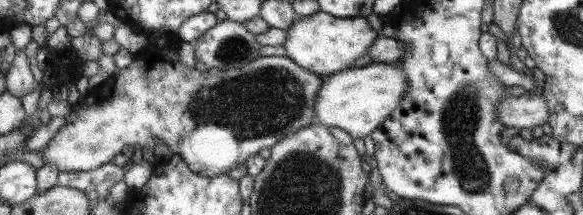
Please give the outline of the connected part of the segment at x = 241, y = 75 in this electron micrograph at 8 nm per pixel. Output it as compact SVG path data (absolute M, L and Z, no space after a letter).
M171 43L169 44L169 60L165 62L165 76L163 76L163 60L147 62L147 60L141 60L141 58L139 60L133 59L126 68L118 69L117 74L114 76L108 76L100 84L90 89L88 88L84 96L84 102L77 103L74 106L71 105L72 114L65 116L64 124L51 136L46 146L38 150L38 154L40 154L44 164L52 164L58 172L63 172L64 170L83 172L95 170L101 165L111 163L113 156L121 152L123 146L133 148L134 146L137 146L137 148L147 146L147 148L152 149L154 146L162 144L171 149L173 156L179 157L179 154L183 154L183 158L187 158L187 162L203 162L203 174L227 175L231 169L243 165L247 157L253 157L257 154L260 148L270 149L276 142L281 141L283 137L293 134L314 122L314 96L322 85L322 80L314 72L302 70L298 64L283 56L263 56L263 58L257 58L242 68L231 68L229 70L211 68L207 70L207 73L201 73L195 70L194 67L187 68L187 66L180 64L177 54L175 54L175 46Z

